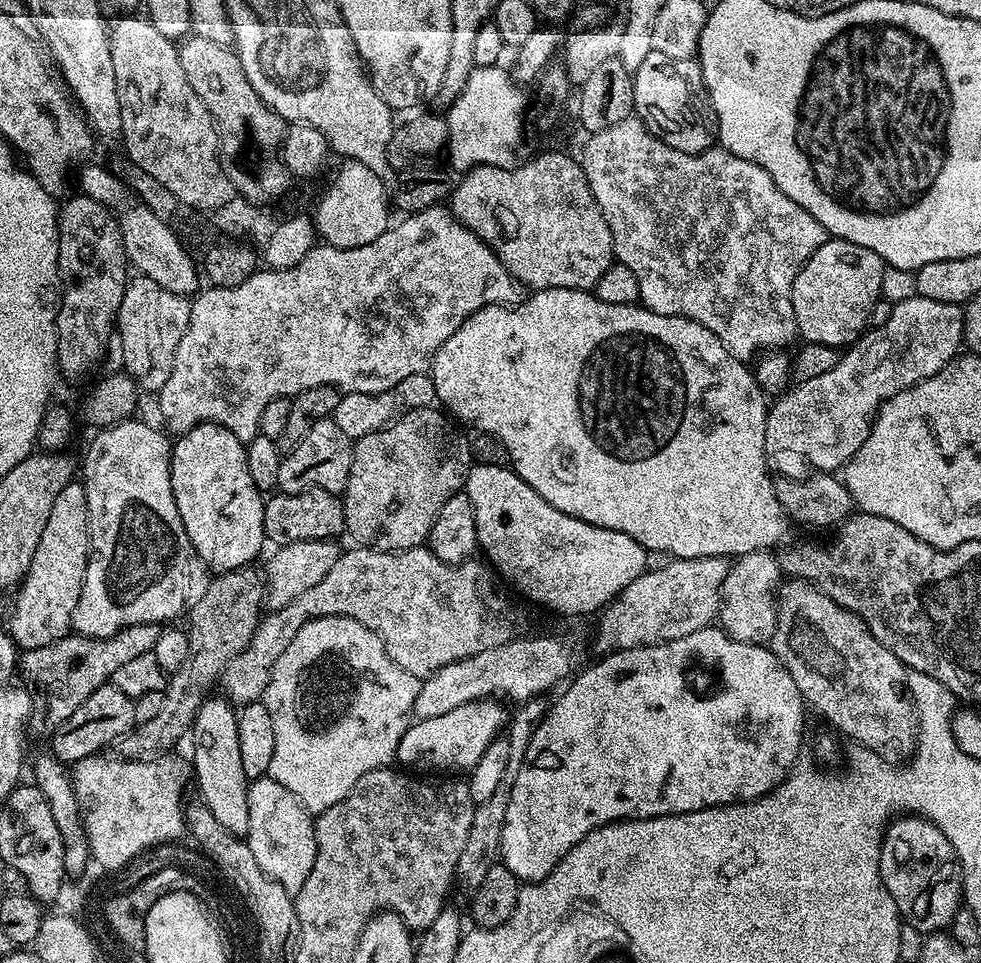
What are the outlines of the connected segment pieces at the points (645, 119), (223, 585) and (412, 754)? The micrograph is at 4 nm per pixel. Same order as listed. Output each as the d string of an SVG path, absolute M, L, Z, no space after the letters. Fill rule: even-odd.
M653 50L650 54L646 54L642 66L638 66L638 70L632 73L632 85L636 119L644 123L646 130L650 130L650 134L666 142L666 146L674 150L682 150L686 154L698 154L717 143L716 116L712 113L712 103L708 97L708 87L705 86L702 78L702 70L695 59L670 58L666 54Z
M255 567L239 568L213 575L208 589L200 597L193 599L187 613L186 631L190 638L190 654L182 670L171 673L164 685L162 707L150 722L137 724L132 731L121 736L118 741L119 755L126 760L147 760L159 758L171 753L172 747L180 739L192 732L192 724L205 700L208 692L219 681L220 676L238 658L246 646L250 646L250 638L254 638L256 628L260 625L262 611L266 604L266 580L255 572Z
M496 698L475 700L466 706L458 706L458 710L450 710L450 714L442 714L438 718L409 723L406 734L402 734L402 738L398 742L396 760L399 761L405 769L418 770L414 768L421 768L422 771L420 772L424 774L432 774L426 772L432 772L435 768L440 771L437 772L440 774L467 774L471 772L474 766L478 766L478 758L482 758L482 754L486 751L486 746L490 746L490 742L494 742L498 739L509 723L509 709L506 710L503 706L505 707L505 705Z

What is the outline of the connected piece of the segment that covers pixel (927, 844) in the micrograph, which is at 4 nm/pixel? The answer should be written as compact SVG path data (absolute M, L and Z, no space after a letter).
M911 814L893 819L880 837L880 881L896 904L901 917L923 934L945 931L951 925L954 914L962 907L964 877L960 871L960 860L954 846L938 826Z

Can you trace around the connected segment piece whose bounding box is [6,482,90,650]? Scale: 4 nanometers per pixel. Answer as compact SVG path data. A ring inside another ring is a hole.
M73 482L64 487L58 498L54 498L50 518L42 529L42 538L38 538L38 550L34 550L34 562L30 562L30 570L15 593L12 621L7 621L6 627L12 633L17 649L46 646L72 632L72 615L82 594L89 551L86 490L83 483Z

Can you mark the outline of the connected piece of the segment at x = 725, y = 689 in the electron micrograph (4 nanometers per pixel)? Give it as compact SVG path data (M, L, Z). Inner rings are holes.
M709 626L694 634L686 634L686 638L678 638L665 644L651 644L645 648L621 648L600 659L604 660L597 664L589 663L567 685L569 688L556 701L552 700L547 705L547 712L541 724L534 730L529 749L526 750L524 765L510 793L498 856L510 870L510 874L514 874L521 882L535 882L546 878L546 874L550 874L550 870L554 870L554 866L558 866L558 862L562 862L565 854L578 846L578 842L582 842L586 834L602 826L615 824L617 820L681 816L694 810L716 808L720 804L757 800L766 793L773 792L788 777L788 773L797 767L800 743L804 740L806 705L798 686L794 686L794 678L790 678L790 670L786 670L786 666L772 653L771 647L738 642L719 627Z

